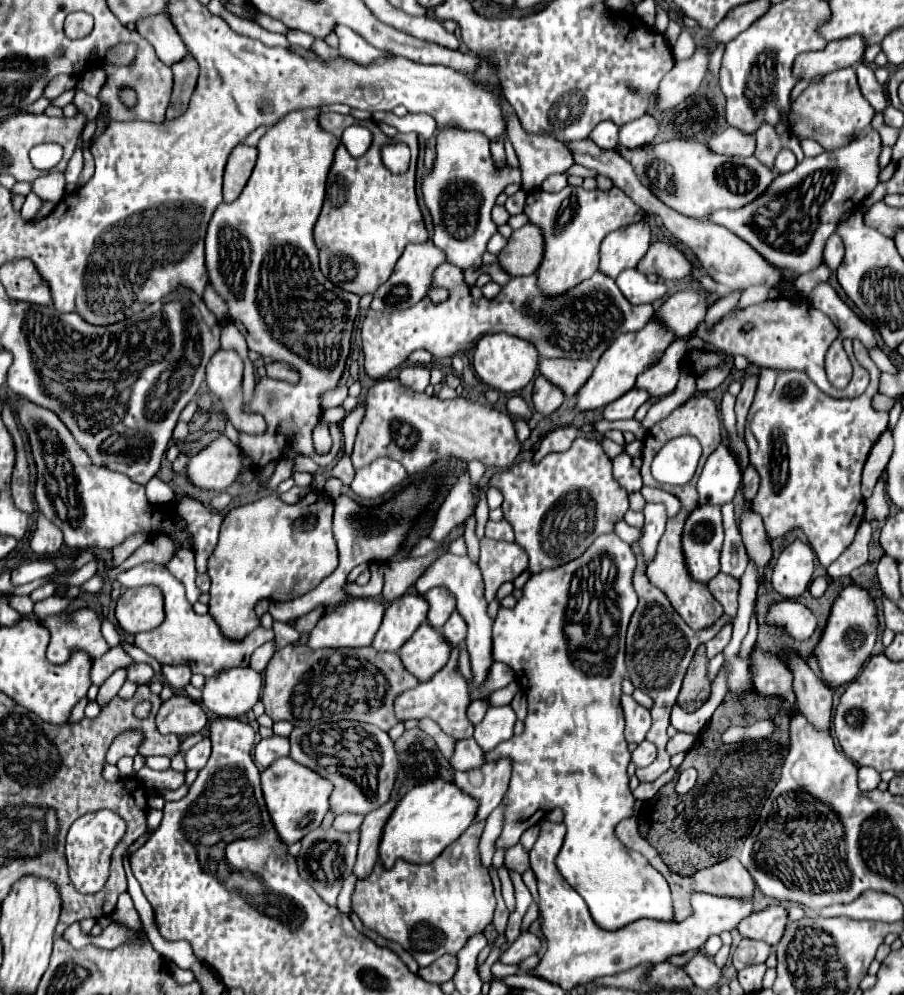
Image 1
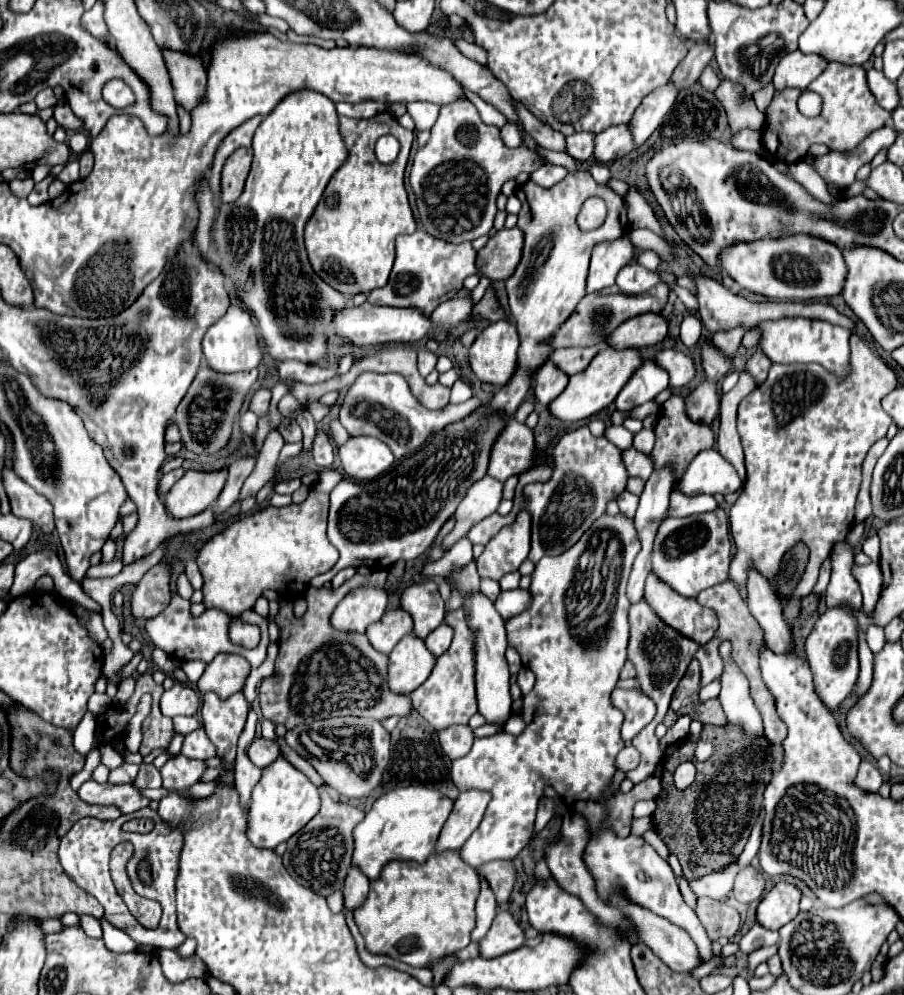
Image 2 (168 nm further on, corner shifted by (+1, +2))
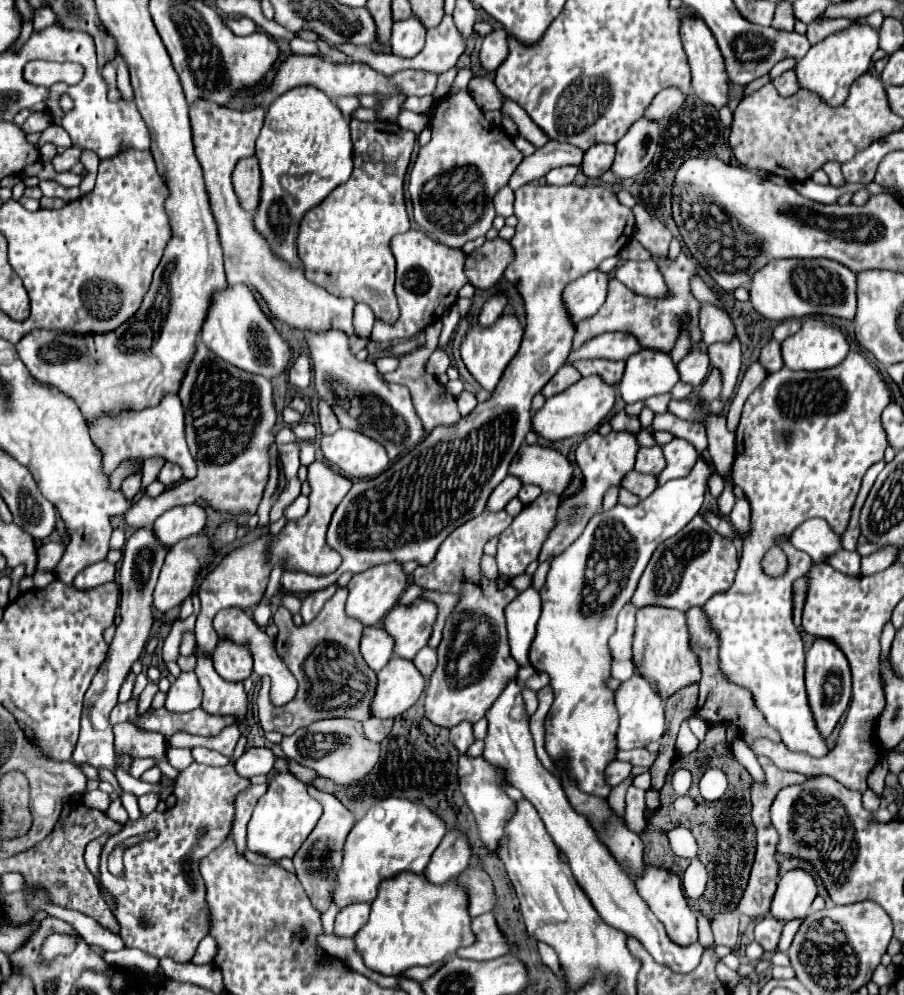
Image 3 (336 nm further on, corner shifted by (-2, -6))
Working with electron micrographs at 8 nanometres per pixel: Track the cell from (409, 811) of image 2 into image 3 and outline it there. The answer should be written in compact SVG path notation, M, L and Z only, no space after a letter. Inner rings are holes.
M396 797L378 801L360 821L356 821L352 833L348 835L334 903L340 909L356 901L370 903L376 897L376 887L382 879L394 877L400 871L422 873L428 865L428 857L432 857L444 833L444 819L436 817L436 813L422 803L412 803L408 799Z

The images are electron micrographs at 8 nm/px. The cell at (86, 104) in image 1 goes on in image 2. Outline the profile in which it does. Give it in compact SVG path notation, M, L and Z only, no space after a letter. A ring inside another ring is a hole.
M59 101L55 111L53 111L53 119L57 121L59 127L63 127L65 131L77 131L81 129L81 121L73 115L73 111L69 109L67 101Z

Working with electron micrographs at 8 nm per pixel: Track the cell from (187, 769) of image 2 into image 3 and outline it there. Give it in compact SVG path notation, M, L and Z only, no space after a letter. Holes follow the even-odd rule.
M192 763L178 773L173 794L176 805L164 813L152 812L138 820L128 820L120 835L112 835L100 855L98 883L114 899L112 913L120 925L120 937L126 947L142 949L152 957L170 957L186 963L194 957L198 943L208 935L208 917L204 917L204 881L198 873L198 859L216 849L230 835L234 817L234 797L250 785L240 777L232 763L210 767ZM156 831L158 837L124 851L124 873L112 875L106 867L108 853L124 839Z

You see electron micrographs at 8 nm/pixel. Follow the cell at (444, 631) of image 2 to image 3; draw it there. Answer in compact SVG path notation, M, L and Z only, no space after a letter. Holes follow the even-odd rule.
M424 647L416 657L414 657L414 665L418 667L418 671L422 671L422 675L428 679L432 675L432 671L438 665L438 649L436 647Z

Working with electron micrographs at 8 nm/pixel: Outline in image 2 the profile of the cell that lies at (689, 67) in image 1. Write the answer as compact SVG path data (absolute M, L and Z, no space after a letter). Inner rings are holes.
M663 85L655 93L647 95L645 101L637 107L629 121L629 131L633 135L633 145L639 149L651 135L653 131L663 123L665 115L671 111L679 91L675 87Z

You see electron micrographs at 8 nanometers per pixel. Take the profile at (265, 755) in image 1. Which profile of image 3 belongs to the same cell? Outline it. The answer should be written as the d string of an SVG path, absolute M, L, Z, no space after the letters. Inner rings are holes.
M252 747L244 751L244 755L236 761L236 771L242 777L254 777L254 775L268 775L274 767L276 755L268 747Z

